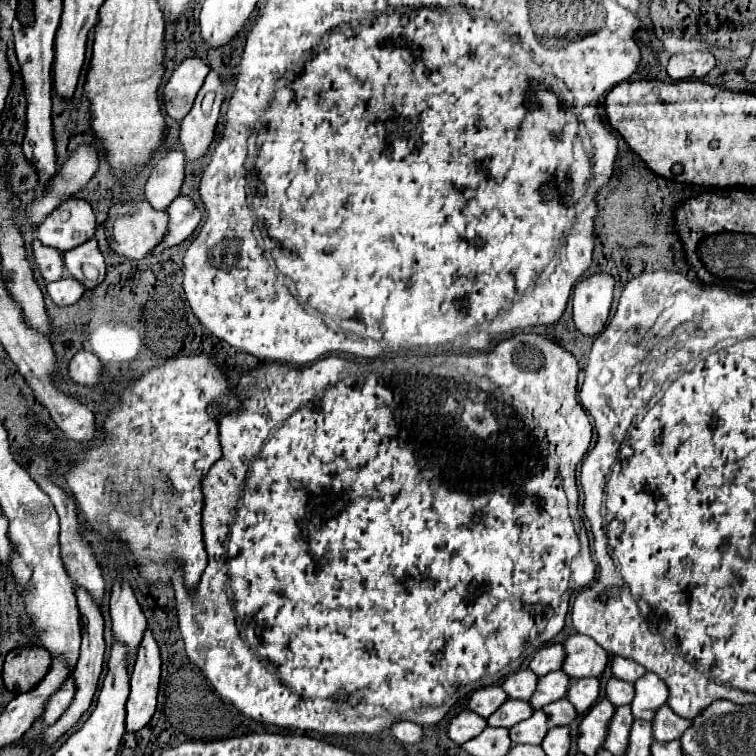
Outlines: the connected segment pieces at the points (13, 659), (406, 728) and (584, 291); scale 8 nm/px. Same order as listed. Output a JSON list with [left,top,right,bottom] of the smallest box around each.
[[4,645,52,695],[390,721,422,745],[574,273,614,335]]

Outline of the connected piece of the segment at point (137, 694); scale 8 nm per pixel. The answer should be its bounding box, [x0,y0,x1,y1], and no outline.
[126,629,160,729]

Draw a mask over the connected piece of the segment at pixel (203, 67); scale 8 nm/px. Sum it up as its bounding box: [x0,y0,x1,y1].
[164,57,208,121]

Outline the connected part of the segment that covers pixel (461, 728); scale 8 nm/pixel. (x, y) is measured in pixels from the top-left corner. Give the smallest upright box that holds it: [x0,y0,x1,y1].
[448,711,488,745]

